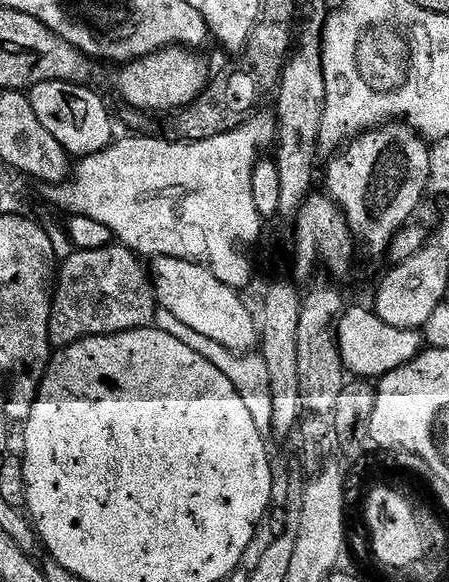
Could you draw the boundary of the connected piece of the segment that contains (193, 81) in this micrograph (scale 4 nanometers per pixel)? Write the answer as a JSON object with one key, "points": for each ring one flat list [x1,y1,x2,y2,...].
{"points":[[182,46,162,48,139,60,132,60,118,69,115,88,131,108,139,112,171,112,182,110,195,103,213,79,213,71,198,51]]}

